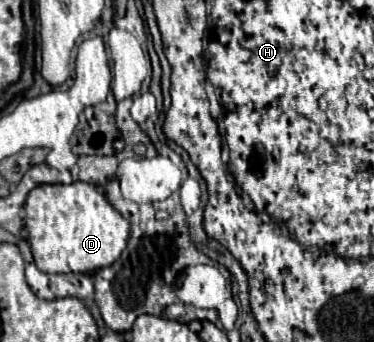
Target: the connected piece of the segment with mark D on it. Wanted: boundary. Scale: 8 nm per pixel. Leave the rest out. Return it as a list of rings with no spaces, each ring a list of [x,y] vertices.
[[[87,182],[39,184],[25,202],[25,228],[39,270],[45,273],[88,273],[111,266],[127,246],[129,220],[125,220],[107,198]]]

